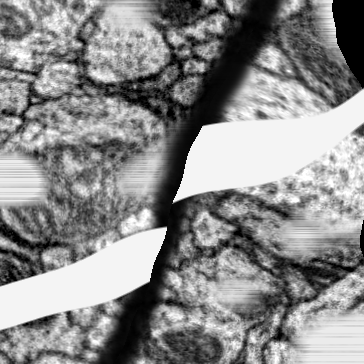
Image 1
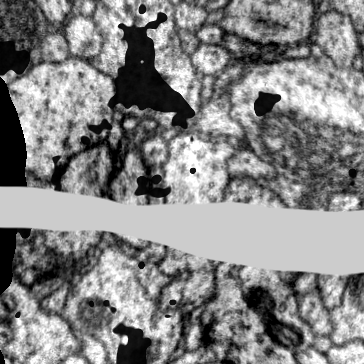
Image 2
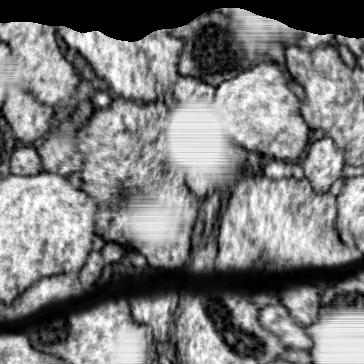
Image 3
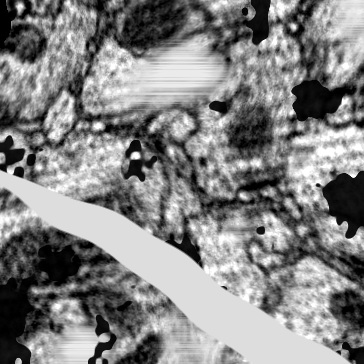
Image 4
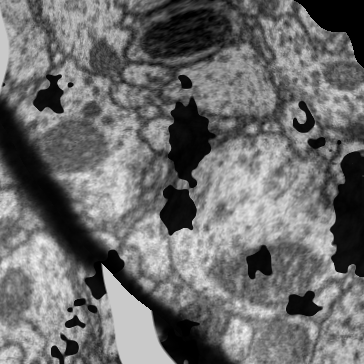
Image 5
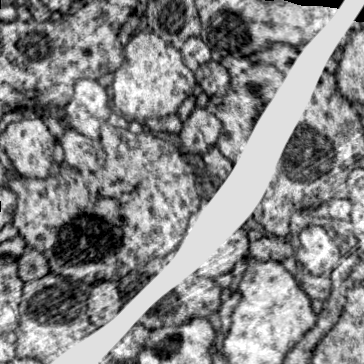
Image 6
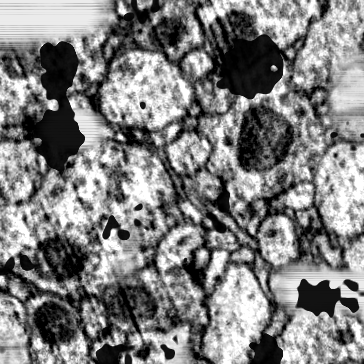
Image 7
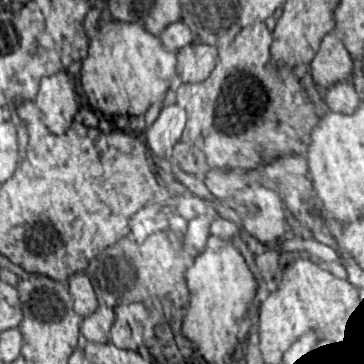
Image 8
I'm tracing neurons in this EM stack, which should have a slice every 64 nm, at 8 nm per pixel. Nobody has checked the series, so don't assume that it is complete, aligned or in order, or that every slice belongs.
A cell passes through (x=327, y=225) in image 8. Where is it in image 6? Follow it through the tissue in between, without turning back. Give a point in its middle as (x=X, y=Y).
(x=343, y=228)

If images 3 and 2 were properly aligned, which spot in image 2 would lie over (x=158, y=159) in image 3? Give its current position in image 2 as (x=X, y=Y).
(x=160, y=42)

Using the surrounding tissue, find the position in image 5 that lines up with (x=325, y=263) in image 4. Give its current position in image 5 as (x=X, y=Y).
(x=27, y=238)

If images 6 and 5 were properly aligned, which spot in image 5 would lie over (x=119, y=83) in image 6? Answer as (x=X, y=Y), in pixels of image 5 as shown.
(x=270, y=94)

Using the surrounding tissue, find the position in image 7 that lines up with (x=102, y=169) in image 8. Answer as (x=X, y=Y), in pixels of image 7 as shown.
(x=120, y=186)

